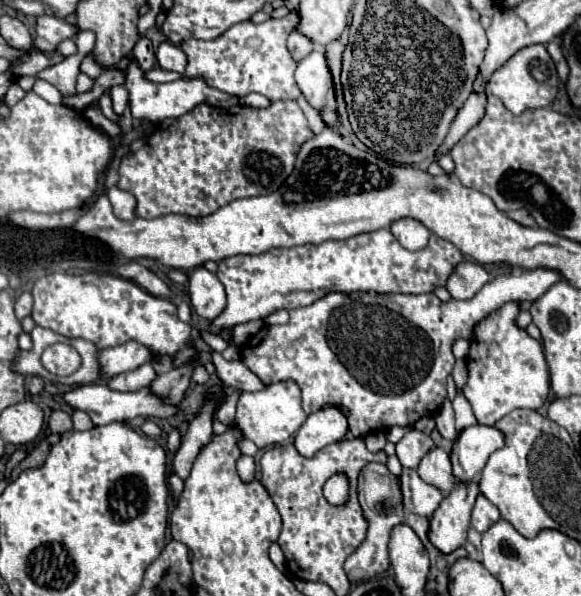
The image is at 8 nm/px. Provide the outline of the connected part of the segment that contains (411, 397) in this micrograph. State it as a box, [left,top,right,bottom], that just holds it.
[242,267,562,438]

